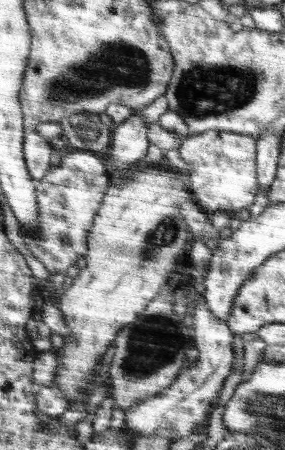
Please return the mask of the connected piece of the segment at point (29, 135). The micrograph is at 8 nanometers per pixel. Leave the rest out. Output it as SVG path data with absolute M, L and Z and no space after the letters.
M27 129L24 134L23 158L30 178L34 182L42 179L51 168L52 148L48 140L35 130Z

